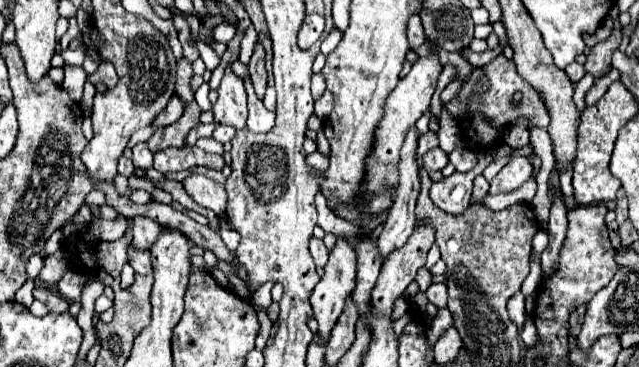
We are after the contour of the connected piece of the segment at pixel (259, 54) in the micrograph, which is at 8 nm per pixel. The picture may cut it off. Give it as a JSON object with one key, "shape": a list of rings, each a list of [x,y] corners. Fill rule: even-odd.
{"shape":[[[258,41],[254,45],[254,55],[252,55],[250,63],[248,63],[248,71],[250,71],[252,83],[254,83],[256,95],[262,99],[264,91],[266,91],[266,69],[264,69],[264,49],[262,49],[262,45]]]}

